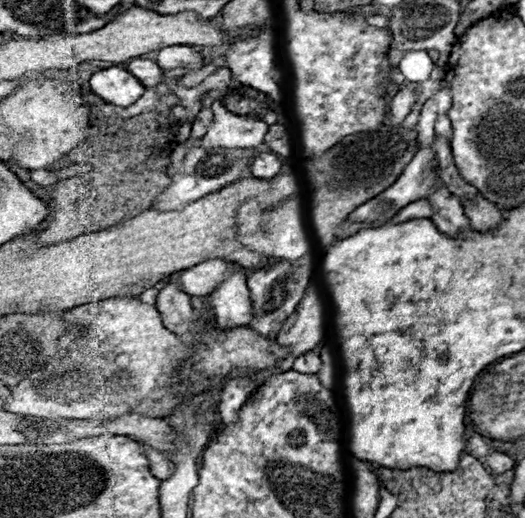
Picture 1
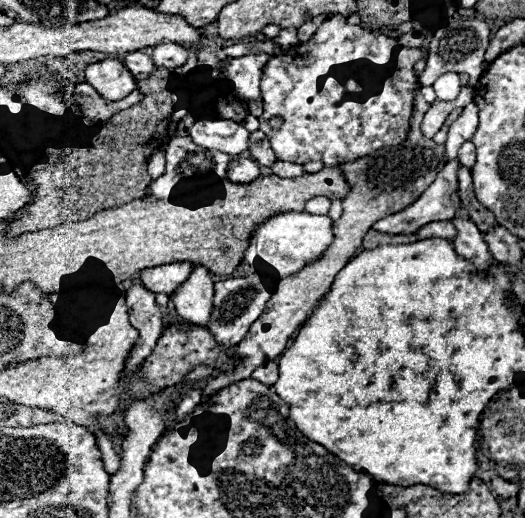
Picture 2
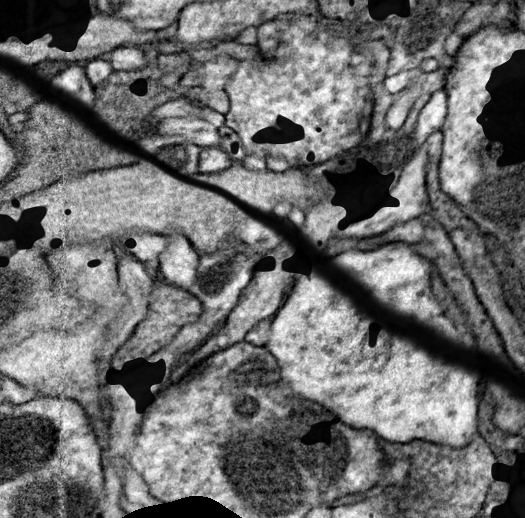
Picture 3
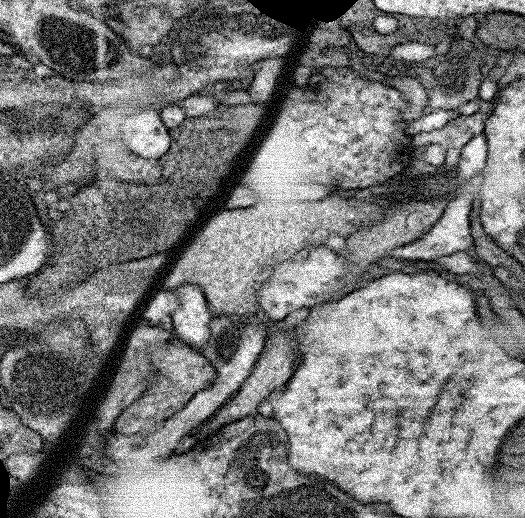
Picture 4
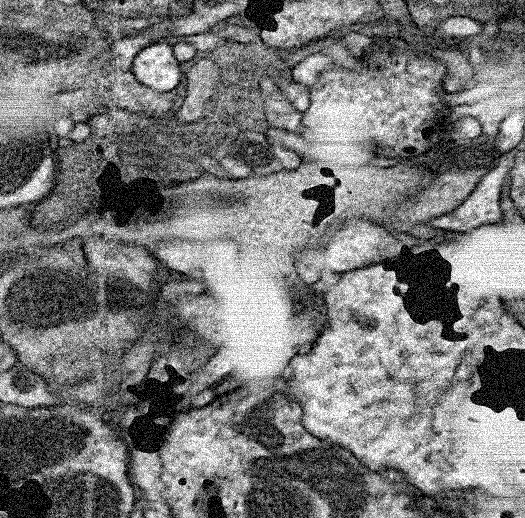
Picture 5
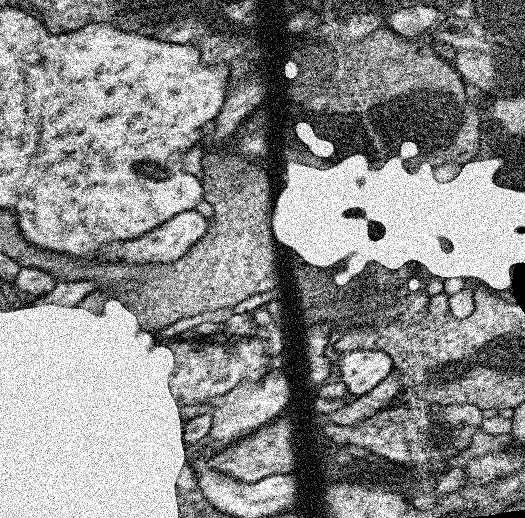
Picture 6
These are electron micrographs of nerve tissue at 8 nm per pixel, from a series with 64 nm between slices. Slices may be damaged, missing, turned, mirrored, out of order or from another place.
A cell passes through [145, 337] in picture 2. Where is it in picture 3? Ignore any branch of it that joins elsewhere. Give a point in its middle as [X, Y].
[134, 278]

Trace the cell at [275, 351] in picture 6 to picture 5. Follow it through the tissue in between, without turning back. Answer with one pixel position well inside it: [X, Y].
[292, 122]

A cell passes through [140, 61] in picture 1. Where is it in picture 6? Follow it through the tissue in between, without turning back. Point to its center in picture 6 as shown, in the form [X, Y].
[336, 389]

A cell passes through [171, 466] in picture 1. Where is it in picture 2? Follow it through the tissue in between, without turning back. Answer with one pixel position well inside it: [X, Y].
[79, 389]

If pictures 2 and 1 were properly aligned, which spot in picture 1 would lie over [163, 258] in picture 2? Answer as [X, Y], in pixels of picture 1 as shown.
[193, 259]

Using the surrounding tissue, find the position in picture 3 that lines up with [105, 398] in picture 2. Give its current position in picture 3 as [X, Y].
[98, 367]

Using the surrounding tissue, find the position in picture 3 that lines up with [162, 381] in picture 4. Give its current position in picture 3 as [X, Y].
[151, 315]

